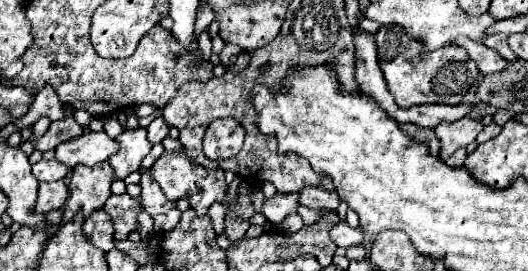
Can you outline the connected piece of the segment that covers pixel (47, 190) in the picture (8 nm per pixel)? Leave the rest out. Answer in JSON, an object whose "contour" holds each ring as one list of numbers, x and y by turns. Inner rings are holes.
{"contour":[[65,180,57,182,41,182,39,184,39,200,37,200,37,212,49,212,55,208,63,208,67,200,67,184]]}

